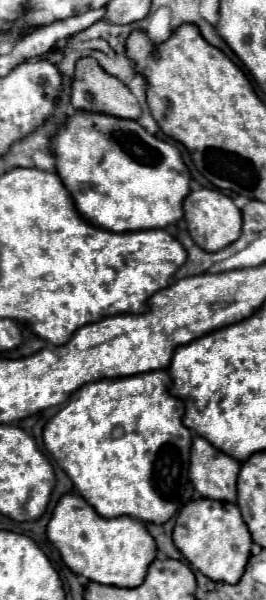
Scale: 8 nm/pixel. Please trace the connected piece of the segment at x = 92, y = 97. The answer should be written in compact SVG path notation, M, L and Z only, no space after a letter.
M84 56L76 62L70 102L76 110L92 110L92 112L102 112L102 114L112 114L118 118L130 118L130 120L138 120L140 112L142 112L136 96L128 90L128 86L124 82L120 82L116 76L108 74L98 64L98 60L90 58L90 56Z

